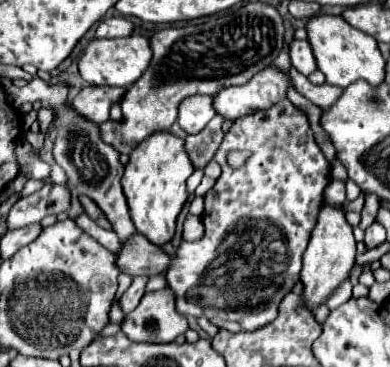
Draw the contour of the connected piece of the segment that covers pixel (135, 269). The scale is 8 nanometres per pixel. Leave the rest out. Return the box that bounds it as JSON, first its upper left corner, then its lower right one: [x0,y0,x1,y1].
[115,234,171,276]

